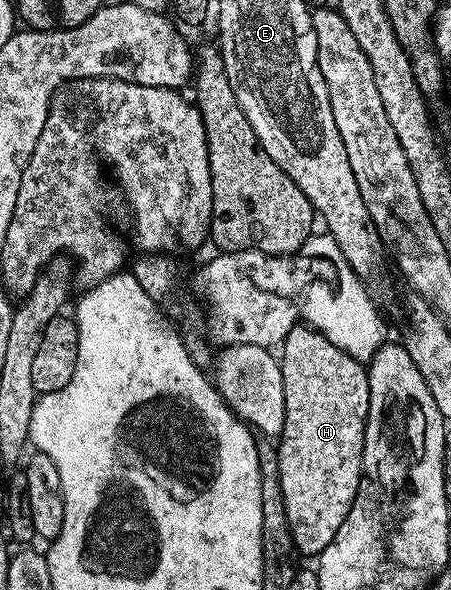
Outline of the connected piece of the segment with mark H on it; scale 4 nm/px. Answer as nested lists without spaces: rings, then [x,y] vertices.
[[[306,323],[293,326],[287,338],[283,340],[279,366],[281,367],[281,379],[285,383],[285,427],[277,441],[281,495],[285,495],[285,515],[289,523],[289,531],[293,535],[295,548],[304,558],[315,559],[325,551],[325,547],[329,547],[329,543],[333,543],[341,523],[345,523],[351,506],[355,503],[355,496],[359,490],[359,479],[363,476],[363,440],[365,439],[365,427],[369,415],[369,379],[364,362],[353,359],[345,351],[341,351],[341,347],[329,343],[329,339],[325,339],[323,333],[311,328]]]

